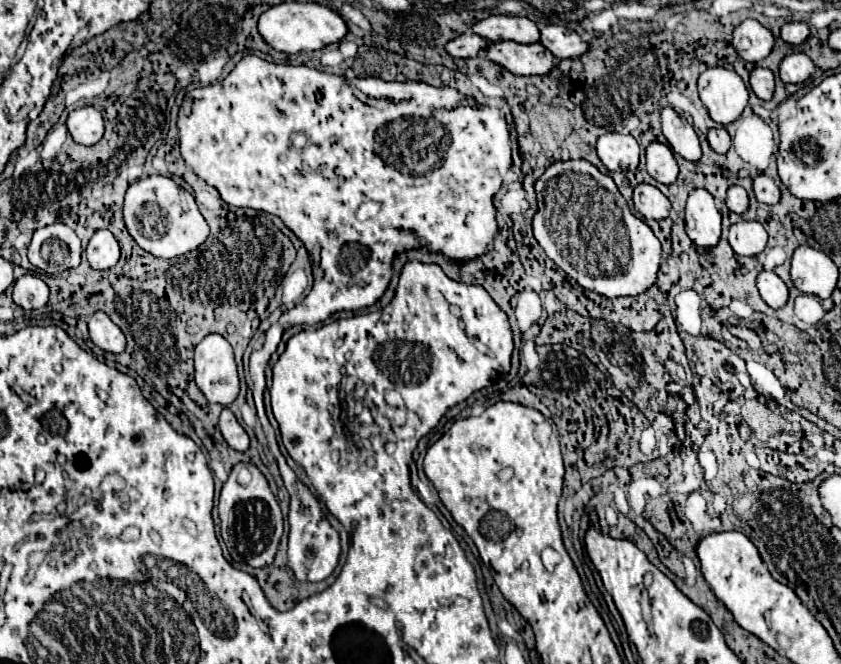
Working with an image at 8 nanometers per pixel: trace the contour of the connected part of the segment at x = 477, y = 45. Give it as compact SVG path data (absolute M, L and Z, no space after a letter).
M467 31L465 35L449 41L449 43L445 45L445 49L447 49L449 55L453 55L453 57L469 59L469 57L477 57L479 51L485 51L485 45L489 45L489 43L487 43L487 41L481 41L481 37L477 37L477 33Z

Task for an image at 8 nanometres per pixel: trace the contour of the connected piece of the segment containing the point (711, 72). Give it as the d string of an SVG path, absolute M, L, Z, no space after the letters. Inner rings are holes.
M713 67L701 73L699 97L711 119L719 125L737 121L749 103L749 91L743 79L735 71L723 67Z

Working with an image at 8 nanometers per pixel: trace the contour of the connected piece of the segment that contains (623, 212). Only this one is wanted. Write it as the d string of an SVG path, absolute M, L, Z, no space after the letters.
M557 161L535 183L539 211L533 235L551 261L581 287L603 297L637 297L657 283L663 261L661 243L651 227L637 219L613 179L589 161Z

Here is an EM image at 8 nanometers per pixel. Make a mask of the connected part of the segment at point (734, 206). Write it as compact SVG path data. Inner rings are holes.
M729 187L727 191L727 199L725 199L727 207L737 213L737 215L743 215L747 209L749 209L749 197L747 197L747 191L743 187Z

